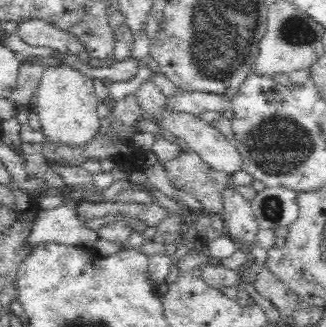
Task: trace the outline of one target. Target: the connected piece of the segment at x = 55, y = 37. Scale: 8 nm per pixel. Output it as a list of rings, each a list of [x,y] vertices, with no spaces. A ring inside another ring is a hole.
[[[41,18],[17,23],[19,37],[30,46],[46,46],[58,50],[60,54],[79,56],[84,51],[84,45],[67,30],[62,30]]]

